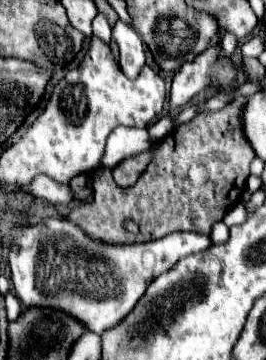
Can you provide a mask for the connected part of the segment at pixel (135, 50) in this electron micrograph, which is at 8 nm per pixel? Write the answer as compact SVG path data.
M118 20L112 28L112 36L120 48L120 68L128 78L134 80L146 64L144 42L140 40L140 34L122 20Z

